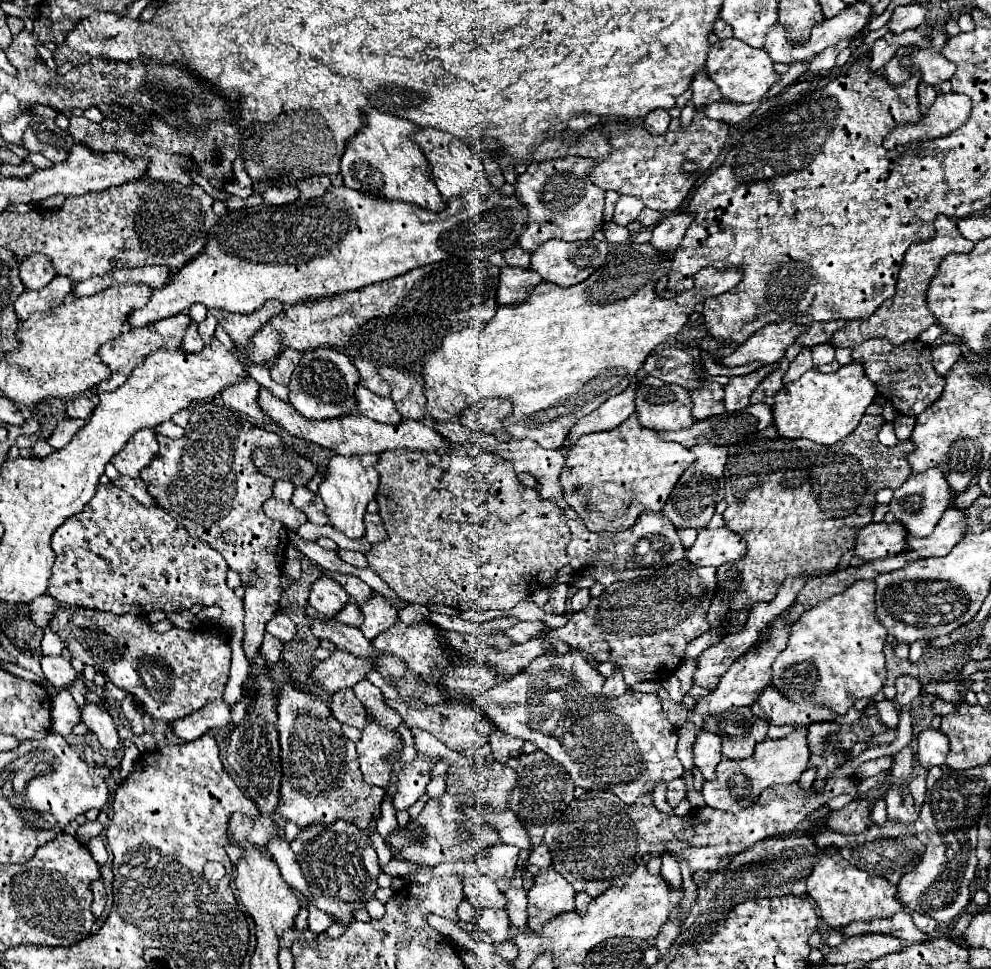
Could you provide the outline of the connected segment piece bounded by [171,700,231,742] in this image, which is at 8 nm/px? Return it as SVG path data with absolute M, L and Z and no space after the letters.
M223 700L209 702L201 710L189 714L187 718L177 718L171 722L171 730L183 742L197 740L213 728L223 728L231 720L231 710Z

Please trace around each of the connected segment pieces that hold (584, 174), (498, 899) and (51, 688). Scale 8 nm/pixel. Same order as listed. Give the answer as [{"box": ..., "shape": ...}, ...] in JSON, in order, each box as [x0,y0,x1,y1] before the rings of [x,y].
[{"box":[515,156,605,252],"shape":[[[565,156],[547,162],[531,162],[523,174],[517,176],[515,196],[527,206],[527,230],[519,238],[519,246],[527,252],[537,250],[551,238],[559,240],[589,240],[595,230],[603,228],[605,192],[589,182],[591,158]]]},{"box":[463,876,507,910],"shape":[[[465,876],[463,878],[463,892],[475,910],[493,908],[493,910],[507,910],[507,900],[497,884],[487,876]]]},{"box":[41,656,77,698],"shape":[[[43,656],[41,668],[47,678],[47,692],[51,698],[55,698],[57,692],[63,690],[65,686],[69,686],[77,676],[71,662],[63,656]]]}]

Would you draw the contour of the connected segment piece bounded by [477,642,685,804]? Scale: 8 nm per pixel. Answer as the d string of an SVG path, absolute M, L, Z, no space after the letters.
M545 642L545 654L533 660L527 670L515 678L487 690L479 696L483 712L497 722L497 728L509 736L535 742L543 752L553 760L561 762L575 786L585 790L611 790L625 804L633 804L637 796L647 794L655 788L657 782L671 782L683 776L683 764L677 758L677 730L667 720L667 714L661 708L657 694L643 692L625 692L621 698L607 698L601 692L603 676L583 658L581 652L569 650L563 656L557 656L553 646Z

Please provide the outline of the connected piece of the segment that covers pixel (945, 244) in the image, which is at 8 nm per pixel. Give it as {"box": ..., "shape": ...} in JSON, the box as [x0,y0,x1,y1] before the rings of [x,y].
{"box":[833,216,975,348],"shape":[[[945,216],[935,218],[935,230],[937,230],[935,238],[931,238],[929,242],[913,244],[907,250],[901,272],[899,272],[899,280],[897,280],[897,294],[893,298],[889,298],[889,302],[885,302],[877,310],[877,314],[873,314],[867,322],[849,322],[847,320],[845,326],[833,334],[835,348],[853,348],[869,338],[889,338],[893,344],[903,344],[907,340],[917,338],[923,330],[927,330],[931,324],[937,322],[937,318],[931,314],[931,310],[927,308],[927,302],[925,302],[929,282],[937,274],[939,264],[947,254],[971,252],[975,244],[959,234],[955,220],[949,220]]]}

